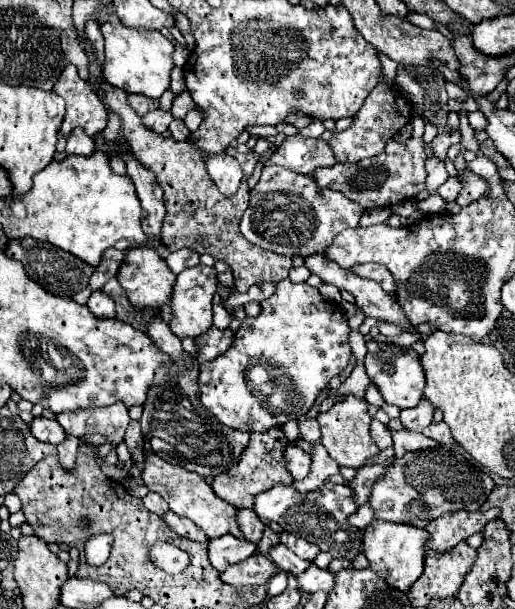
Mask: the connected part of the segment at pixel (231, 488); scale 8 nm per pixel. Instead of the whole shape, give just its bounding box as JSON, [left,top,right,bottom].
[213,428,293,508]

